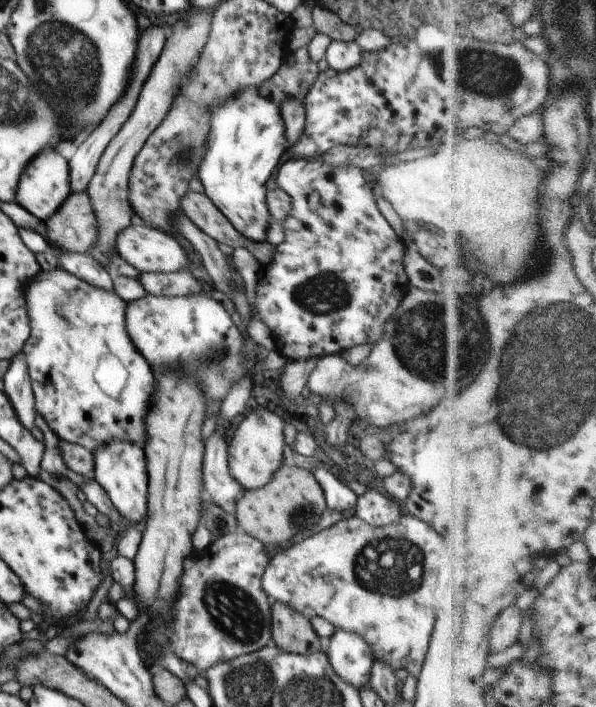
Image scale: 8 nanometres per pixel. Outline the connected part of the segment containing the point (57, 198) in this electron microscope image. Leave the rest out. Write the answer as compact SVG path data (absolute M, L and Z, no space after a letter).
M53 146L47 147L36 154L20 174L17 186L16 202L40 220L46 222L53 214L58 212L60 206L72 193L70 188L69 164Z

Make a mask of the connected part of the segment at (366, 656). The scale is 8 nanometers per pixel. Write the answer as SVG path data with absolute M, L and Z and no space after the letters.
M338 630L330 638L327 655L334 672L356 690L370 686L373 652L358 634Z

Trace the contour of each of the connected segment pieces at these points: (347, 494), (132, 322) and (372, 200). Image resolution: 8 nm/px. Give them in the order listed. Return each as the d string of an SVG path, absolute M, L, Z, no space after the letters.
M323 464L313 468L312 472L324 492L328 509L346 512L350 508L355 508L358 495L340 480L336 472L332 472L328 466Z
M201 292L200 296L179 297L147 294L140 300L127 303L125 321L126 330L134 346L152 366L160 366L160 364L172 366L172 368L182 366L182 370L186 374L190 374L198 382L198 386L202 388L202 392L204 392L204 396L208 400L224 400L228 392L230 392L230 388L242 376L246 376L246 364L244 364L246 344L244 344L244 336L234 324L230 314L222 307L222 304L204 292Z
M287 153L287 156L279 165L275 176L277 177L276 182L278 186L290 196L291 208L290 214L288 214L282 224L284 241L274 247L274 258L270 260L270 264L261 267L260 274L258 275L254 310L256 310L258 318L272 330L277 351L282 356L285 356L287 360L300 360L300 358L320 358L333 354L341 354L353 346L362 346L363 344L373 346L376 342L380 342L382 336L384 336L384 324L396 312L396 308L400 306L403 296L408 294L411 285L406 272L404 272L406 242L396 234L394 228L384 218L384 214L378 210L378 206L376 206L376 194L374 194L374 190L368 181L368 173L360 168L352 168L352 166L330 166L330 164L320 162L319 158L298 158Z

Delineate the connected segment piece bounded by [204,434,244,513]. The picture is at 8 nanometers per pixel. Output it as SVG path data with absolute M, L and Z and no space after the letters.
M212 434L206 442L204 454L204 490L210 492L210 497L216 506L228 513L232 512L232 502L244 494L240 484L230 476L228 466L228 442L224 436Z

